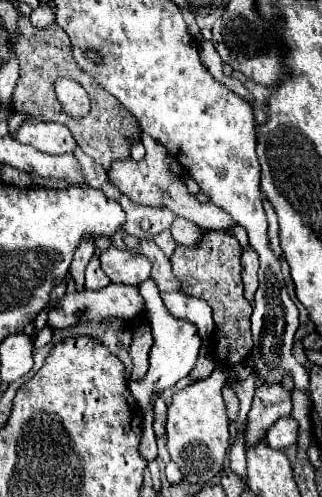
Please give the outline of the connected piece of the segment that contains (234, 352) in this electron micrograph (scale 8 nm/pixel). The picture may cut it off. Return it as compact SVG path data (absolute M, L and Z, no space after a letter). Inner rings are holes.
M208 231L206 237L196 247L178 245L170 263L172 273L180 281L180 291L184 295L206 301L212 307L214 315L214 333L210 337L210 351L218 365L232 367L242 365L250 357L253 341L251 335L252 307L244 297L244 283L240 277L240 257L242 247L238 239L234 239L226 231Z

